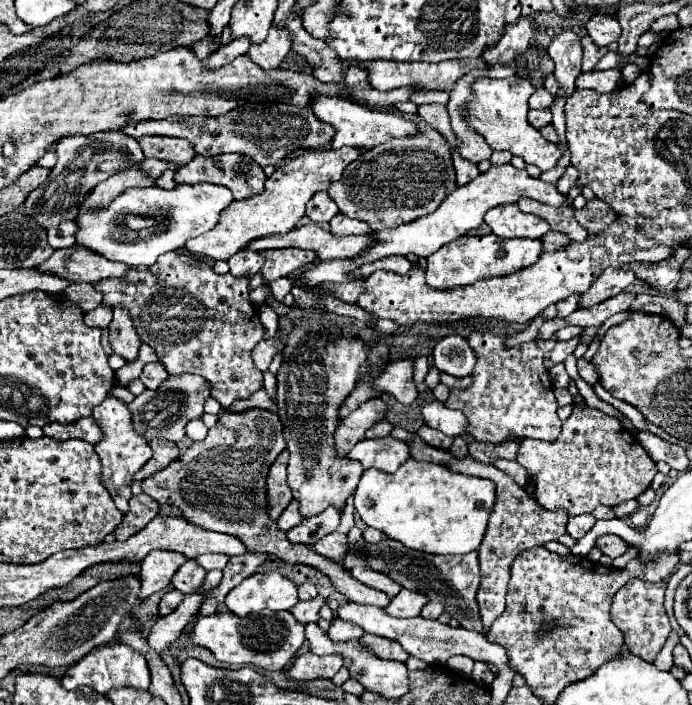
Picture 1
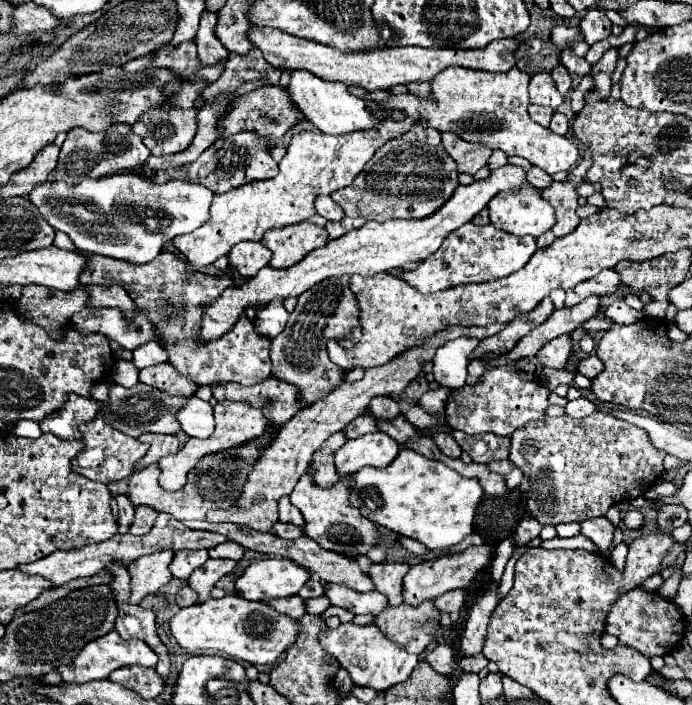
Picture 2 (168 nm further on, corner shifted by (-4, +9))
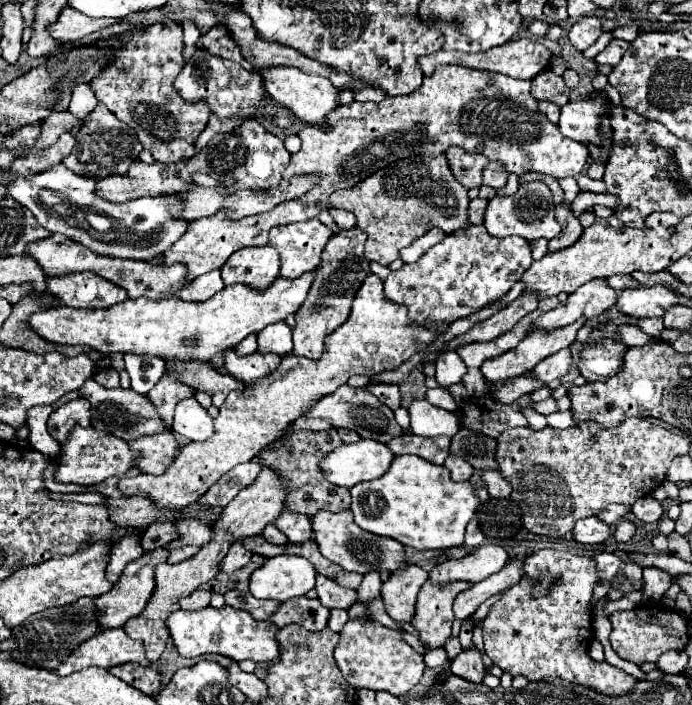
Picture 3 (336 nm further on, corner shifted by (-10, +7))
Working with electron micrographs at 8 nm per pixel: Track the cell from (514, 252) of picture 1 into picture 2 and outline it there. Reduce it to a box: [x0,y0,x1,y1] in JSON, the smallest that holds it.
[397,223,537,293]

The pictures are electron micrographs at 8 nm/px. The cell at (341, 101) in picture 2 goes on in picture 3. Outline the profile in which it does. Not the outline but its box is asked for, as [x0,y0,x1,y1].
[255,67,341,129]

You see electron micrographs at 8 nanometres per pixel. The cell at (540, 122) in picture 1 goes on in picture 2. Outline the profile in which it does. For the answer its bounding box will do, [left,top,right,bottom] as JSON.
[529,105,553,127]

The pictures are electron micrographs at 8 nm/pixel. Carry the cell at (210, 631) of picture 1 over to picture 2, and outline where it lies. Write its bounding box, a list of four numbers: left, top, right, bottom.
[169,595,297,665]

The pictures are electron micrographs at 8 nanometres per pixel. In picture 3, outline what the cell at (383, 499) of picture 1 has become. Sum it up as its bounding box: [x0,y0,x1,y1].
[351,457,479,551]

